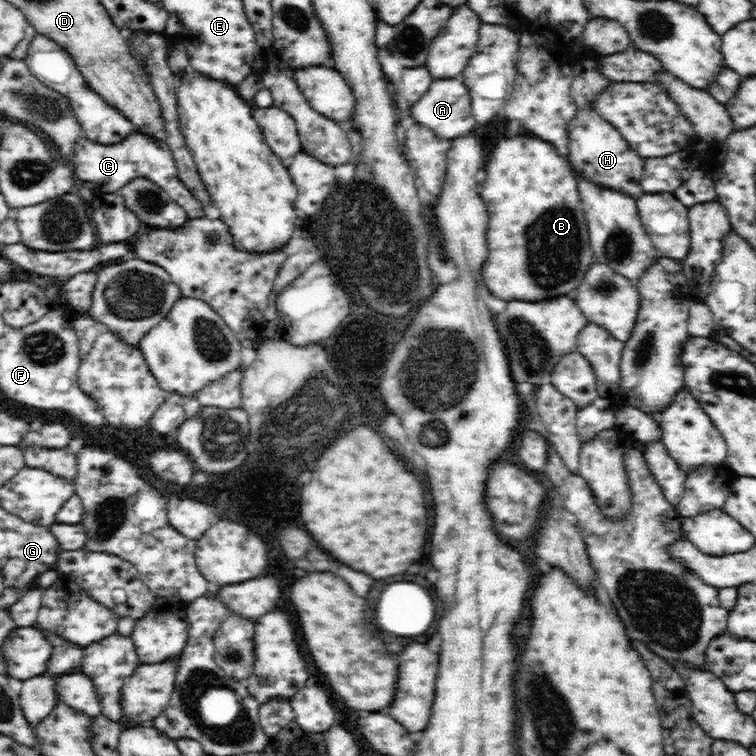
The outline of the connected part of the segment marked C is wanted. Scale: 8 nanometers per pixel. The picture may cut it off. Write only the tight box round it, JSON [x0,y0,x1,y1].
[72,132,206,219]

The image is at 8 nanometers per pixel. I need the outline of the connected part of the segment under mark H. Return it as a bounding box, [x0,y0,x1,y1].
[568,70,645,201]

